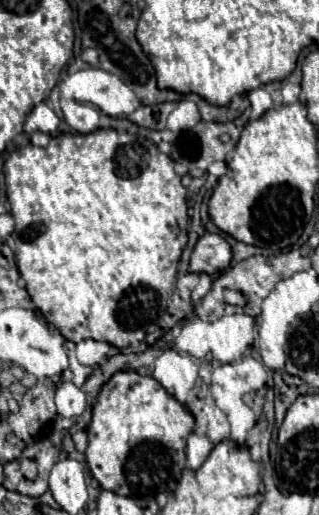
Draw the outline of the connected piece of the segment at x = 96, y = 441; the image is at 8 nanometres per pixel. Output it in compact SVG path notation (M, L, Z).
M134 370L116 372L100 390L92 408L92 422L88 426L86 464L92 476L100 482L100 488L118 492L130 498L148 498L158 492L174 490L180 474L186 466L186 438L194 428L194 416L174 396L158 384L152 376L140 376Z

